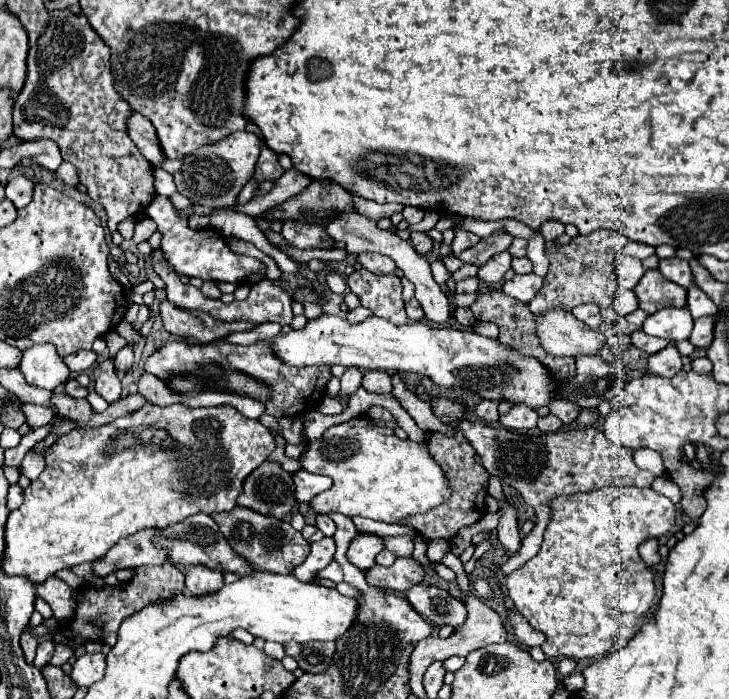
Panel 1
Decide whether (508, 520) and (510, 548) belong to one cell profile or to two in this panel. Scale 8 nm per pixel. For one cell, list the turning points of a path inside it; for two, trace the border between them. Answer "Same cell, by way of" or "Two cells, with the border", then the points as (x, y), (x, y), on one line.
Same cell, by way of (506, 539)

